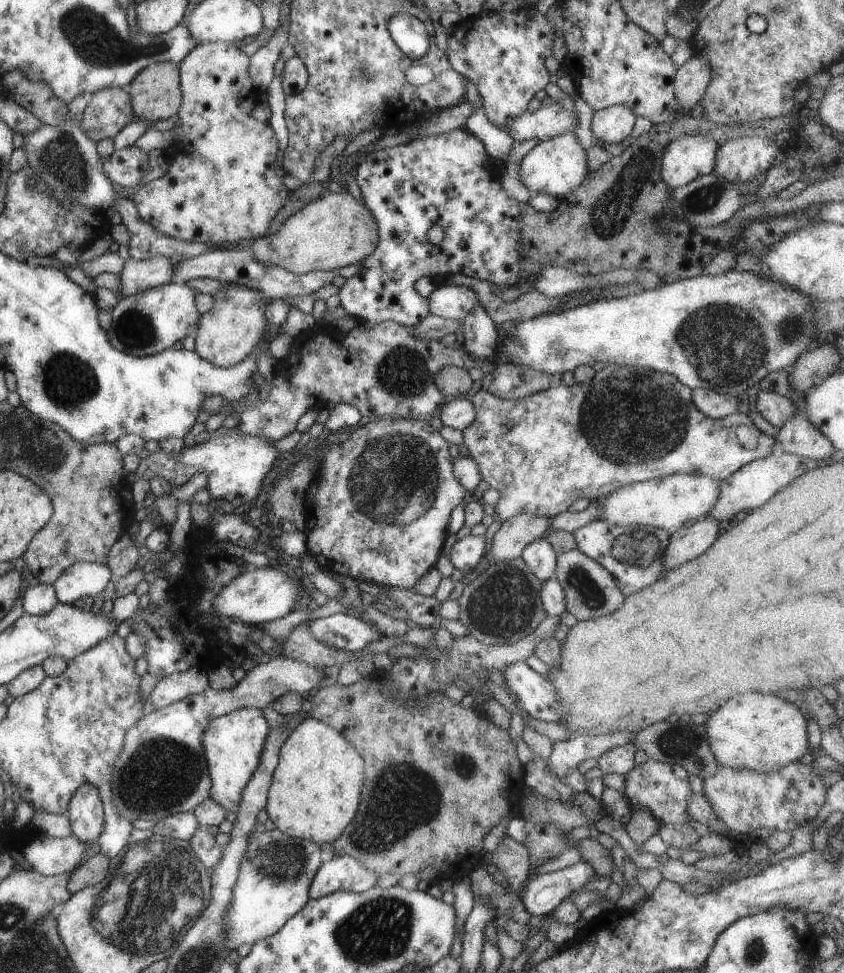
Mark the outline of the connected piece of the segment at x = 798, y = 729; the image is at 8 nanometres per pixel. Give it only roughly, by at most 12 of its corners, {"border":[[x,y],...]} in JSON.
{"border":[[733,696],[705,722],[717,765],[768,773],[809,752],[801,710]]}

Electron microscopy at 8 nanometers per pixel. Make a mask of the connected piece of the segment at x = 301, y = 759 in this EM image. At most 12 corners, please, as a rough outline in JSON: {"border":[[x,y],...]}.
{"border":[[308,716],[279,747],[264,809],[283,834],[332,843],[364,762]]}

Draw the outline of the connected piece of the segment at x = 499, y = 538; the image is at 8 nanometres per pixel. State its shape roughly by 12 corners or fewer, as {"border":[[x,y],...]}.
{"border":[[520,514],[501,521],[493,563],[519,558],[549,520]]}

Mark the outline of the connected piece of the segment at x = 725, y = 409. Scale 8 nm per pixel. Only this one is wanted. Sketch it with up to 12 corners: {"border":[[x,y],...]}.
{"border":[[691,389],[691,402],[711,419],[737,413],[738,398]]}

